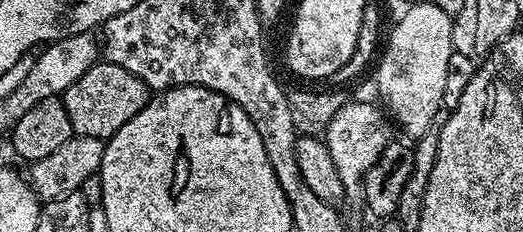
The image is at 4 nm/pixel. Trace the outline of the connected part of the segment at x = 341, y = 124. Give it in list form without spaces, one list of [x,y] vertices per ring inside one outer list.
[[[348,101],[330,120],[329,126],[323,132],[323,140],[330,149],[335,169],[342,178],[346,192],[353,193],[356,187],[358,190],[362,186],[367,169],[371,169],[371,165],[377,163],[377,158],[391,141],[389,127],[391,128],[390,120],[377,103]]]

